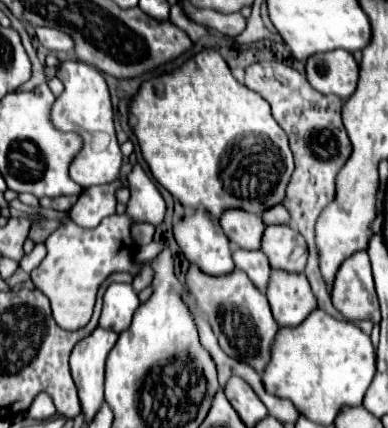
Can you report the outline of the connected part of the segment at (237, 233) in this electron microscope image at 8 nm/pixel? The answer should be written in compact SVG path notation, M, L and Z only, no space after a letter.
M229 209L225 211L225 215L221 215L219 223L231 245L249 251L259 249L261 233L265 229L265 223L261 221L259 215L249 215L247 211L241 209Z

